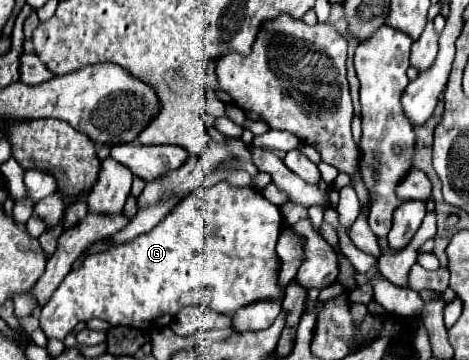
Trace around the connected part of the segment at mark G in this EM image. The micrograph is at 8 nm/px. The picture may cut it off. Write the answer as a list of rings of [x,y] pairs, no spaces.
[[[218,182],[214,188],[198,188],[198,192],[180,200],[150,232],[140,234],[122,246],[89,256],[80,268],[70,270],[58,290],[54,290],[50,300],[42,306],[40,326],[46,336],[60,340],[78,322],[90,318],[106,320],[112,326],[130,326],[152,332],[168,326],[186,306],[204,304],[214,312],[228,314],[260,298],[278,298],[278,260],[274,246],[282,230],[282,220],[280,208],[268,202],[260,190],[248,186],[238,188],[228,182]]]

